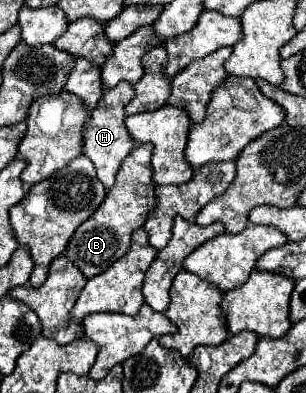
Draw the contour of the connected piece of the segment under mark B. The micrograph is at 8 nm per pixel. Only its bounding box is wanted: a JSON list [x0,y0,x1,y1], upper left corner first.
[63,145,153,279]

